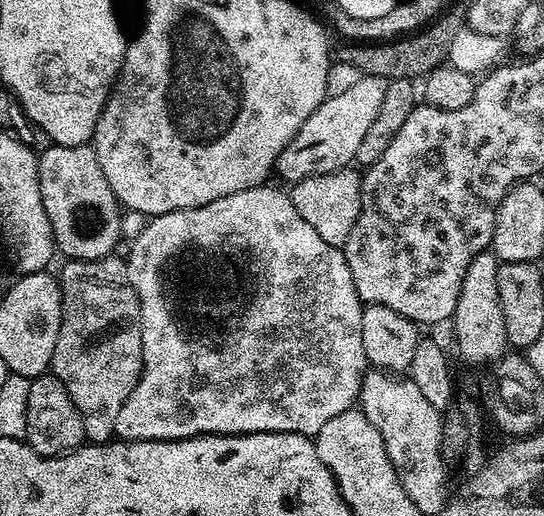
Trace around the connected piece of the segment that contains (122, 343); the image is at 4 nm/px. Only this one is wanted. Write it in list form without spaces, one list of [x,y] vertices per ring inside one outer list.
[[[114,254],[101,260],[66,259],[59,271],[61,325],[59,338],[55,338],[51,372],[67,386],[90,444],[108,444],[114,439],[119,410],[123,410],[141,377],[141,299],[129,281],[126,261],[119,257]]]

